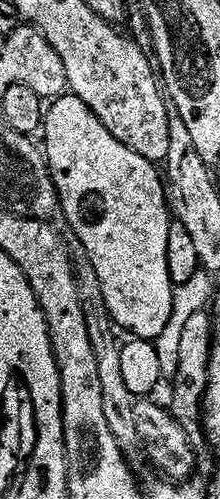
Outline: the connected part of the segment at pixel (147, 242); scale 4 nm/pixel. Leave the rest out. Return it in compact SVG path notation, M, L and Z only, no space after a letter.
M71 92L65 93L63 96L55 99L55 101L53 101L51 105L47 107L46 113L44 115L44 125L42 127L42 135L43 134L44 142L42 141L42 149L48 159L48 167L52 169L52 179L54 180L54 184L56 185L56 191L58 192L58 196L60 197L60 208L62 211L63 221L66 220L69 222L70 225L72 225L72 230L74 233L76 233L77 240L80 241L82 245L84 245L83 253L94 264L94 272L98 272L98 280L102 284L102 292L104 293L104 299L106 300L106 304L108 305L108 311L110 311L110 313L112 314L112 318L114 319L114 321L116 321L117 327L119 327L121 331L129 330L129 332L133 334L131 337L136 340L154 340L158 336L162 336L162 328L166 328L166 324L168 323L168 321L170 320L170 316L172 315L172 291L174 289L174 285L171 280L170 268L167 266L167 238L170 236L170 230L172 226L170 217L168 218L168 212L170 216L170 204L168 208L168 198L166 195L164 195L164 184L166 186L166 182L165 179L162 177L162 174L162 179L160 179L160 174L158 171L156 171L159 170L157 163L146 160L142 156L138 156L138 152L134 152L130 148L126 148L126 144L122 144L121 142L119 142L119 140L117 140L114 135L112 135L112 133L110 133L110 131L108 131L108 129L104 127L104 125L102 124L102 120L98 120L98 116L94 116L94 112L90 109L90 107L87 106L86 103L83 102L83 100L76 97L76 95Z

